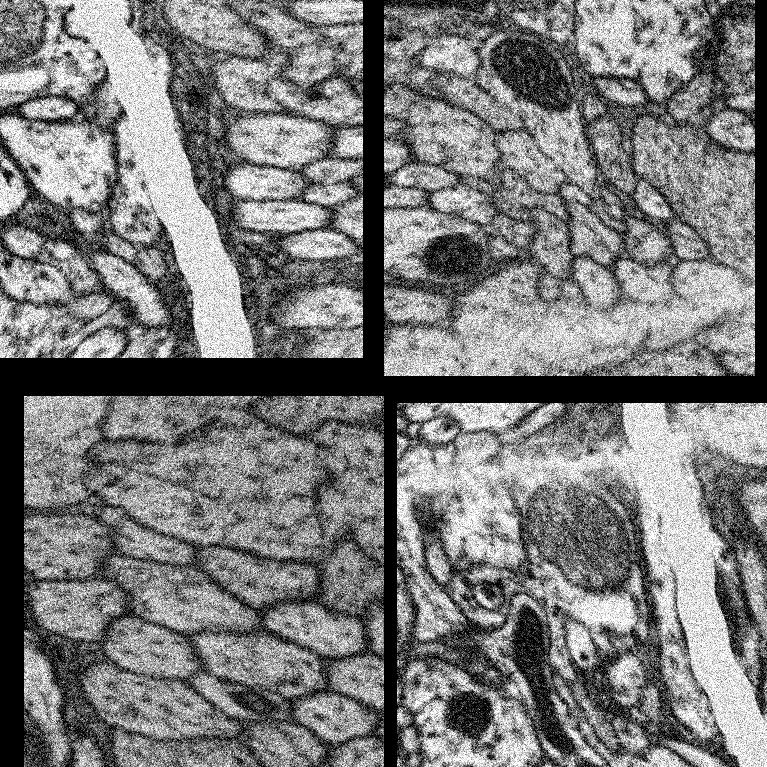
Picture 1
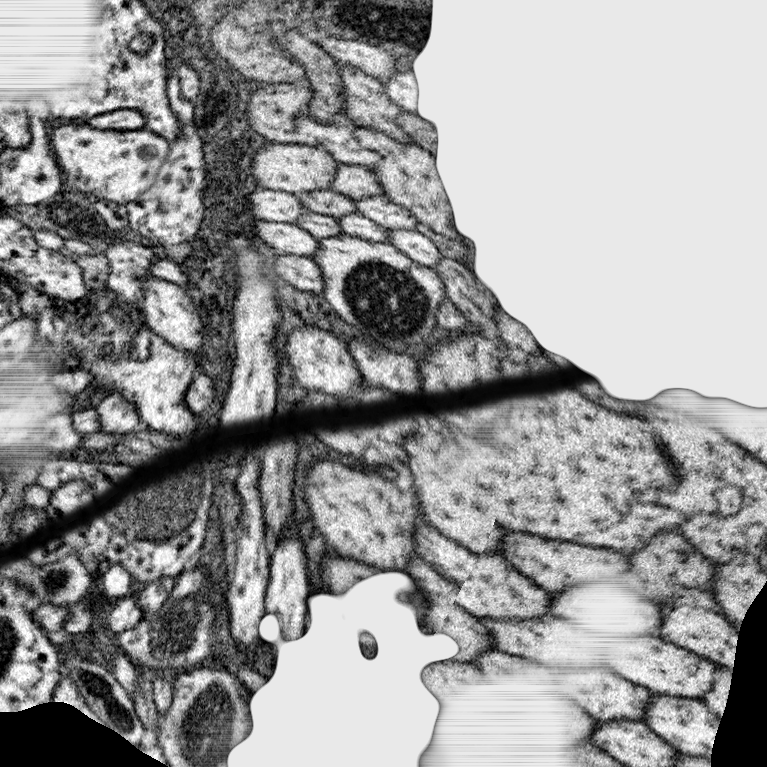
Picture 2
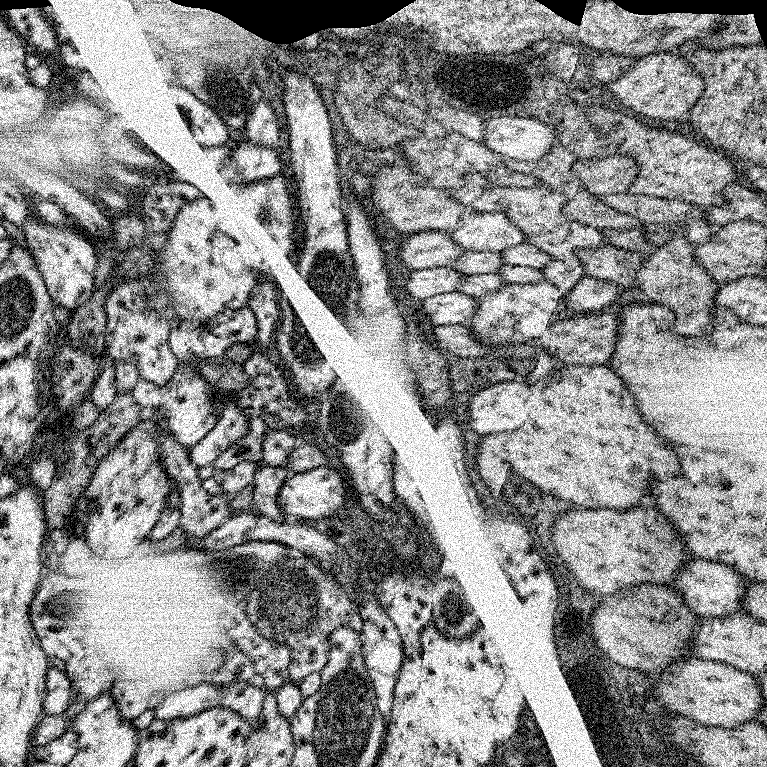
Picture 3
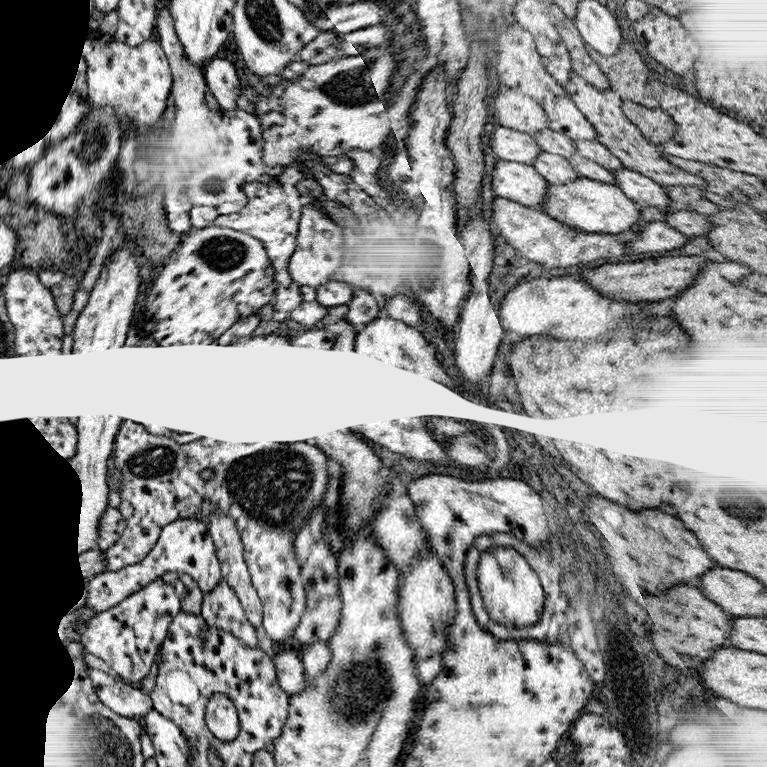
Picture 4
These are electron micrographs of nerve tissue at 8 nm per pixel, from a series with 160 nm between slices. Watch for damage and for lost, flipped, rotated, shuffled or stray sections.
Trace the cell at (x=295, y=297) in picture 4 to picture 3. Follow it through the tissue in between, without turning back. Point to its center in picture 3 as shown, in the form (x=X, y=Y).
(x=194, y=411)

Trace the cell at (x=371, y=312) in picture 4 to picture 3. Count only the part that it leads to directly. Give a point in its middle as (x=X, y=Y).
(x=279, y=444)

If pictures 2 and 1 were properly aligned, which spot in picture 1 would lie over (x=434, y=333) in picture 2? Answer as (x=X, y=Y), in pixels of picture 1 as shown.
(x=506, y=278)

